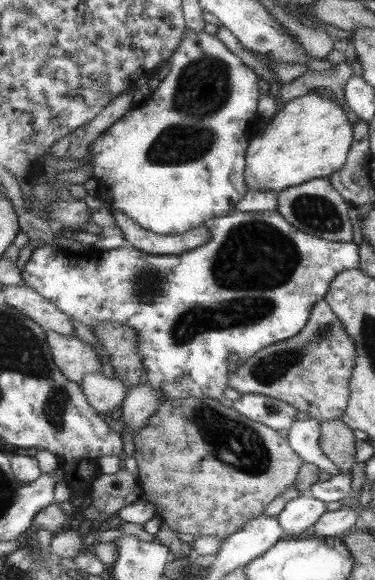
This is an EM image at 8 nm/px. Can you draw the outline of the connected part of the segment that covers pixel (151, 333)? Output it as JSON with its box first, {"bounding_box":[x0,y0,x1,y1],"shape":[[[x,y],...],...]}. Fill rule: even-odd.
{"bounding_box":[21,209,359,401],"shape":[[[234,209],[226,217],[216,217],[207,219],[202,226],[210,232],[210,239],[206,239],[204,245],[192,249],[192,251],[184,251],[178,255],[150,255],[148,252],[138,250],[132,247],[128,242],[115,249],[96,251],[94,248],[81,253],[72,251],[64,251],[56,249],[50,245],[42,245],[32,250],[30,257],[21,271],[23,284],[33,289],[40,297],[43,297],[48,303],[51,303],[58,311],[65,313],[72,321],[80,321],[82,325],[91,327],[96,323],[121,323],[125,326],[134,328],[139,343],[137,344],[137,352],[140,352],[141,365],[143,365],[143,379],[155,391],[161,393],[161,401],[192,398],[208,398],[218,400],[220,391],[226,389],[226,363],[224,359],[228,359],[228,355],[236,357],[234,366],[241,361],[251,358],[263,348],[272,346],[277,342],[284,342],[284,339],[290,339],[292,335],[296,335],[310,315],[310,309],[324,294],[330,289],[331,282],[334,281],[335,275],[344,270],[358,269],[359,267],[359,246],[353,242],[341,242],[340,240],[328,241],[320,239],[313,235],[308,235],[299,228],[292,227],[287,220],[283,218],[277,211],[252,211],[239,212]]]}

